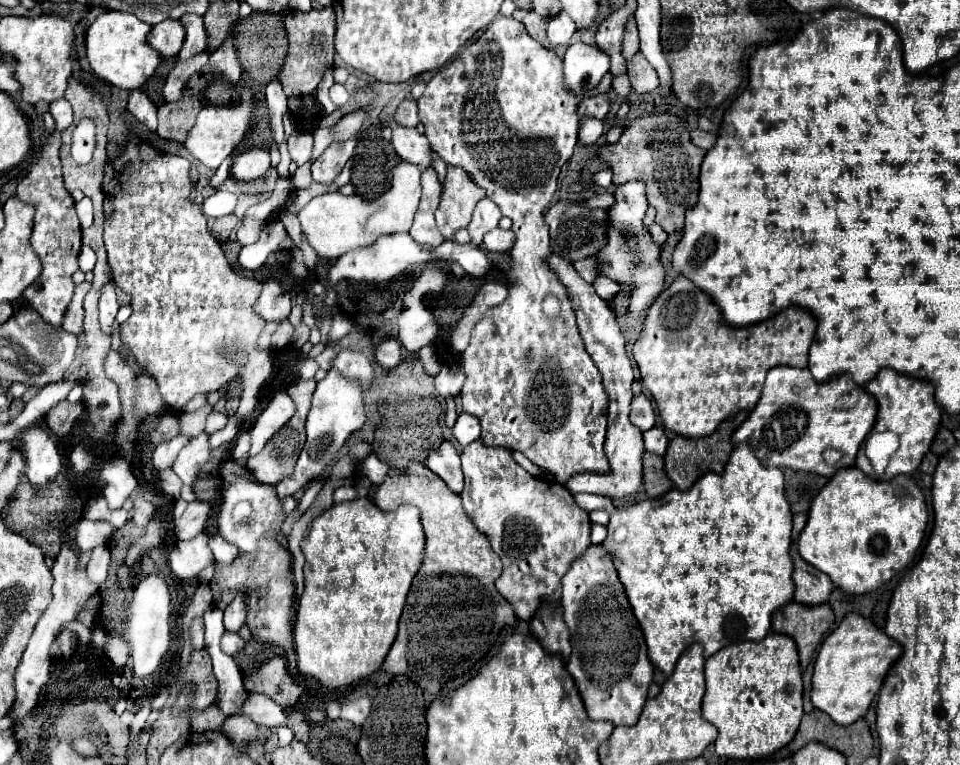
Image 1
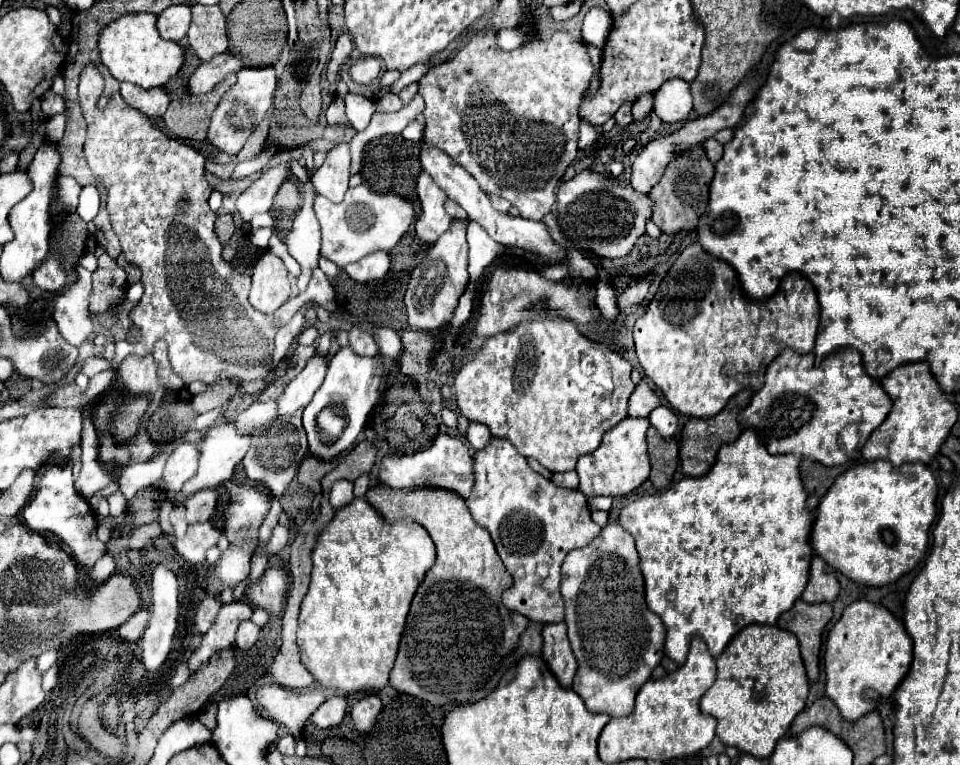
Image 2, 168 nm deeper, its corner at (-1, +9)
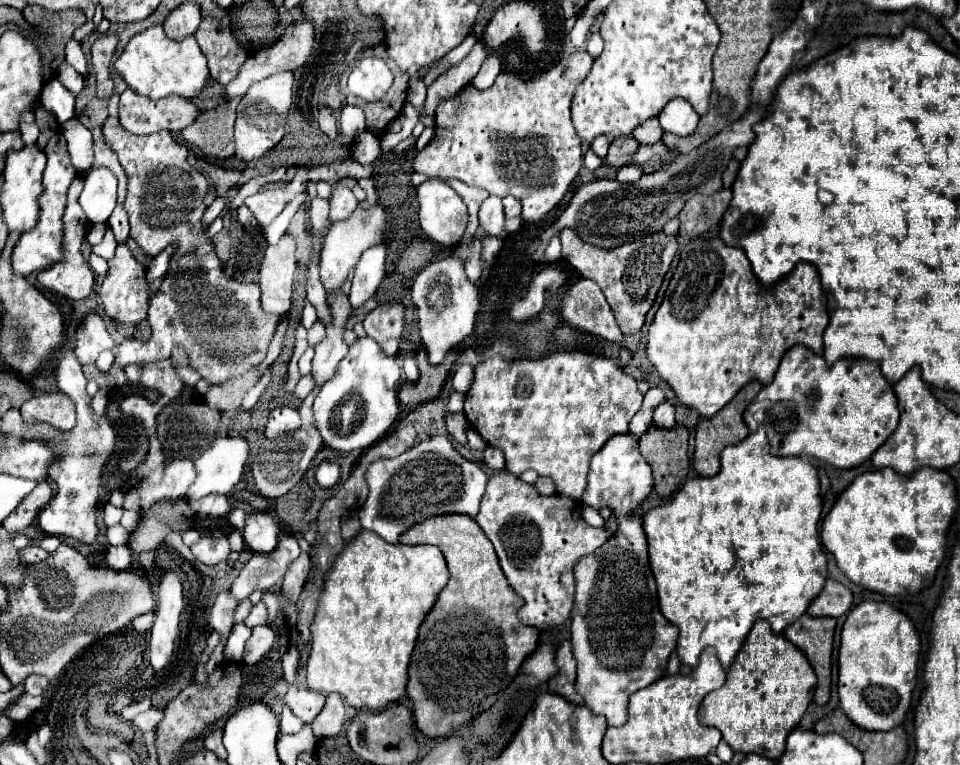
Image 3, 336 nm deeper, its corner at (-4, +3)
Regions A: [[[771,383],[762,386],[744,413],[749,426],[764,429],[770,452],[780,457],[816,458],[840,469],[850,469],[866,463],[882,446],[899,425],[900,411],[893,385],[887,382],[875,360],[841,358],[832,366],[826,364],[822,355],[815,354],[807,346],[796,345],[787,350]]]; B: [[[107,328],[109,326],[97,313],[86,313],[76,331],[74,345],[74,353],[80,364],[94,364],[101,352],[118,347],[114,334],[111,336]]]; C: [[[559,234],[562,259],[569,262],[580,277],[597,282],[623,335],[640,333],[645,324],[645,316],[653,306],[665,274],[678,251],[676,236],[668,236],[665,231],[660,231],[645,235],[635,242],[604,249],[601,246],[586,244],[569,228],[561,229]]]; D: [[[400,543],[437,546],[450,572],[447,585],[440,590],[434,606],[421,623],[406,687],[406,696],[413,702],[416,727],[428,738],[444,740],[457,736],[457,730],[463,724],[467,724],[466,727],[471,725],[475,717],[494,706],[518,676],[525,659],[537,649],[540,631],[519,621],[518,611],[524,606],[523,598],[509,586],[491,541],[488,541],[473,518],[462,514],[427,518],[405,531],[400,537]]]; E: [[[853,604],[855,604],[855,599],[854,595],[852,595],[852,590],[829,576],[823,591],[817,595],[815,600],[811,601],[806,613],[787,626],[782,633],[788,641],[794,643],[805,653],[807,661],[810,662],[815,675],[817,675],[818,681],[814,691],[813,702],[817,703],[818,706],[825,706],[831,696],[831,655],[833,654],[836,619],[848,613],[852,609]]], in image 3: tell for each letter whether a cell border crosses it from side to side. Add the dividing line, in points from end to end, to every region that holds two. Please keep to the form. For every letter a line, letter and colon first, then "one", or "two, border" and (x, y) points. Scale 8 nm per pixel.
A: one
B: one
C: one
D: one
E: two, border (805, 613), (818, 617), (830, 616), (836, 618)

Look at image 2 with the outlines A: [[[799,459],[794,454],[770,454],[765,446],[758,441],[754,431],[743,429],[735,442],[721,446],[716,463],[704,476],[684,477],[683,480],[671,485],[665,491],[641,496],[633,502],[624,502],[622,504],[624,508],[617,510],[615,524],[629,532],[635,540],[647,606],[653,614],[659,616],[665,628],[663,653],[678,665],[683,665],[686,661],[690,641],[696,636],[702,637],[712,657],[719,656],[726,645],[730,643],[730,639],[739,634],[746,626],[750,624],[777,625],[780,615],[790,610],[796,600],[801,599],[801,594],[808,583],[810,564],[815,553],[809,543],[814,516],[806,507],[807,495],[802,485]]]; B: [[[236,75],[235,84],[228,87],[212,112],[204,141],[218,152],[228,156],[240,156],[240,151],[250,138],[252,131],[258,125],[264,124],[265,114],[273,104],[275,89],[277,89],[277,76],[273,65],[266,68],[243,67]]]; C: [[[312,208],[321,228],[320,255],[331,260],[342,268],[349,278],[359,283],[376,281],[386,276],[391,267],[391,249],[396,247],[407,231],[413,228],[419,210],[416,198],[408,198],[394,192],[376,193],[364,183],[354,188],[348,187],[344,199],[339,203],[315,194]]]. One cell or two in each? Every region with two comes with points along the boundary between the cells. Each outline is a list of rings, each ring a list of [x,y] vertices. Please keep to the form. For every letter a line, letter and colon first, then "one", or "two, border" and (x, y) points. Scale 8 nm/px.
A: one
B: one
C: two, border (390, 251), (385, 249), (371, 251), (342, 268)

